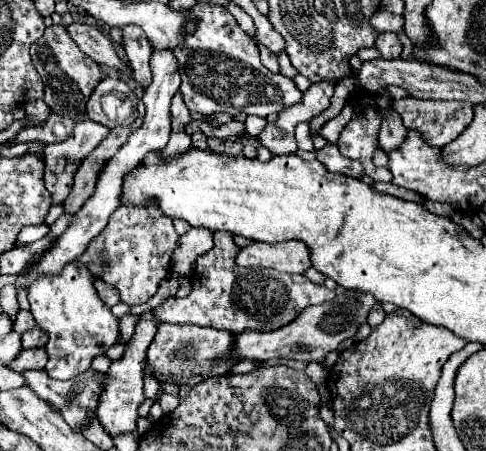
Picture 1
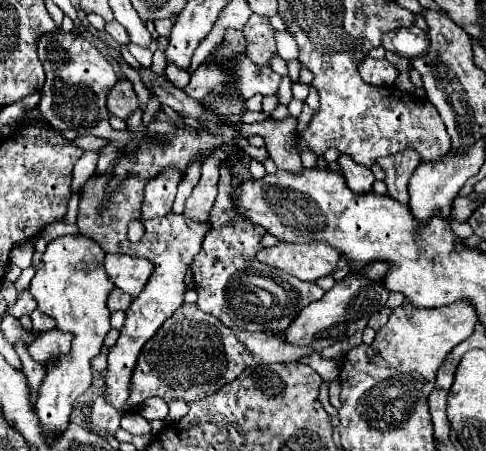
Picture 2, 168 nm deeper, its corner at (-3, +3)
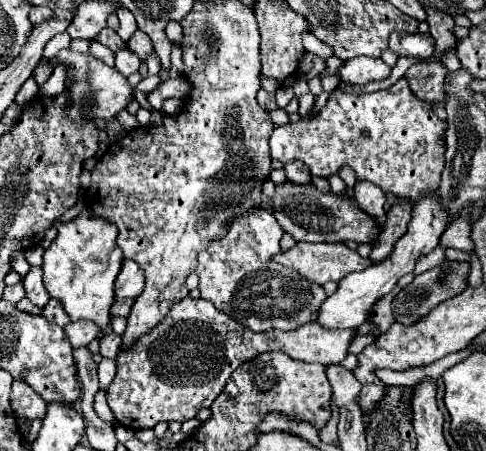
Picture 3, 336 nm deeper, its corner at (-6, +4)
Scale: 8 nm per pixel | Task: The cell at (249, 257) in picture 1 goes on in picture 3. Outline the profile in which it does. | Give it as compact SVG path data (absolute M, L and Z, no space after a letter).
M295 243L289 251L273 255L273 261L295 269L299 275L319 285L339 281L347 273L371 265L371 259L363 259L343 243Z

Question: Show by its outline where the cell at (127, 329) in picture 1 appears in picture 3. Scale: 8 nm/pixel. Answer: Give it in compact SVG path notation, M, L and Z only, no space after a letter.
M117 333L103 335L101 337L101 355L115 359L117 357L117 351L119 351L119 343L121 343L121 337Z

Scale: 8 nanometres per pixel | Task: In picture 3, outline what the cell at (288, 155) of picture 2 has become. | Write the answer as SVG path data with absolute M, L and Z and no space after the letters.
M291 161L291 163L285 163L283 165L285 173L287 173L287 181L293 181L293 183L311 183L311 173L307 171L305 163L299 163L299 161Z

